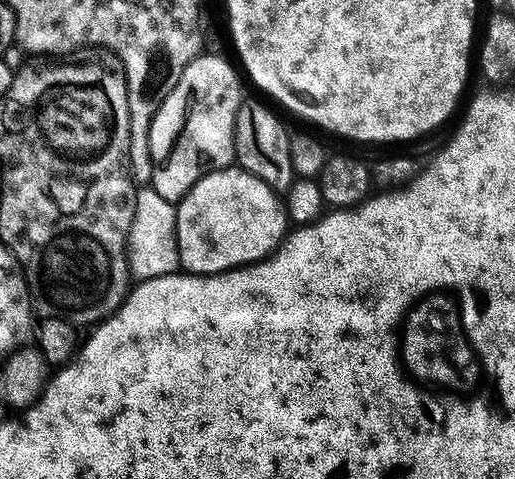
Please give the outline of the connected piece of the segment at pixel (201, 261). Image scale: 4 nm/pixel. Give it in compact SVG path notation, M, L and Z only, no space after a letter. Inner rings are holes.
M237 166L208 173L176 204L178 262L195 276L211 276L257 264L277 250L287 231L283 197Z

